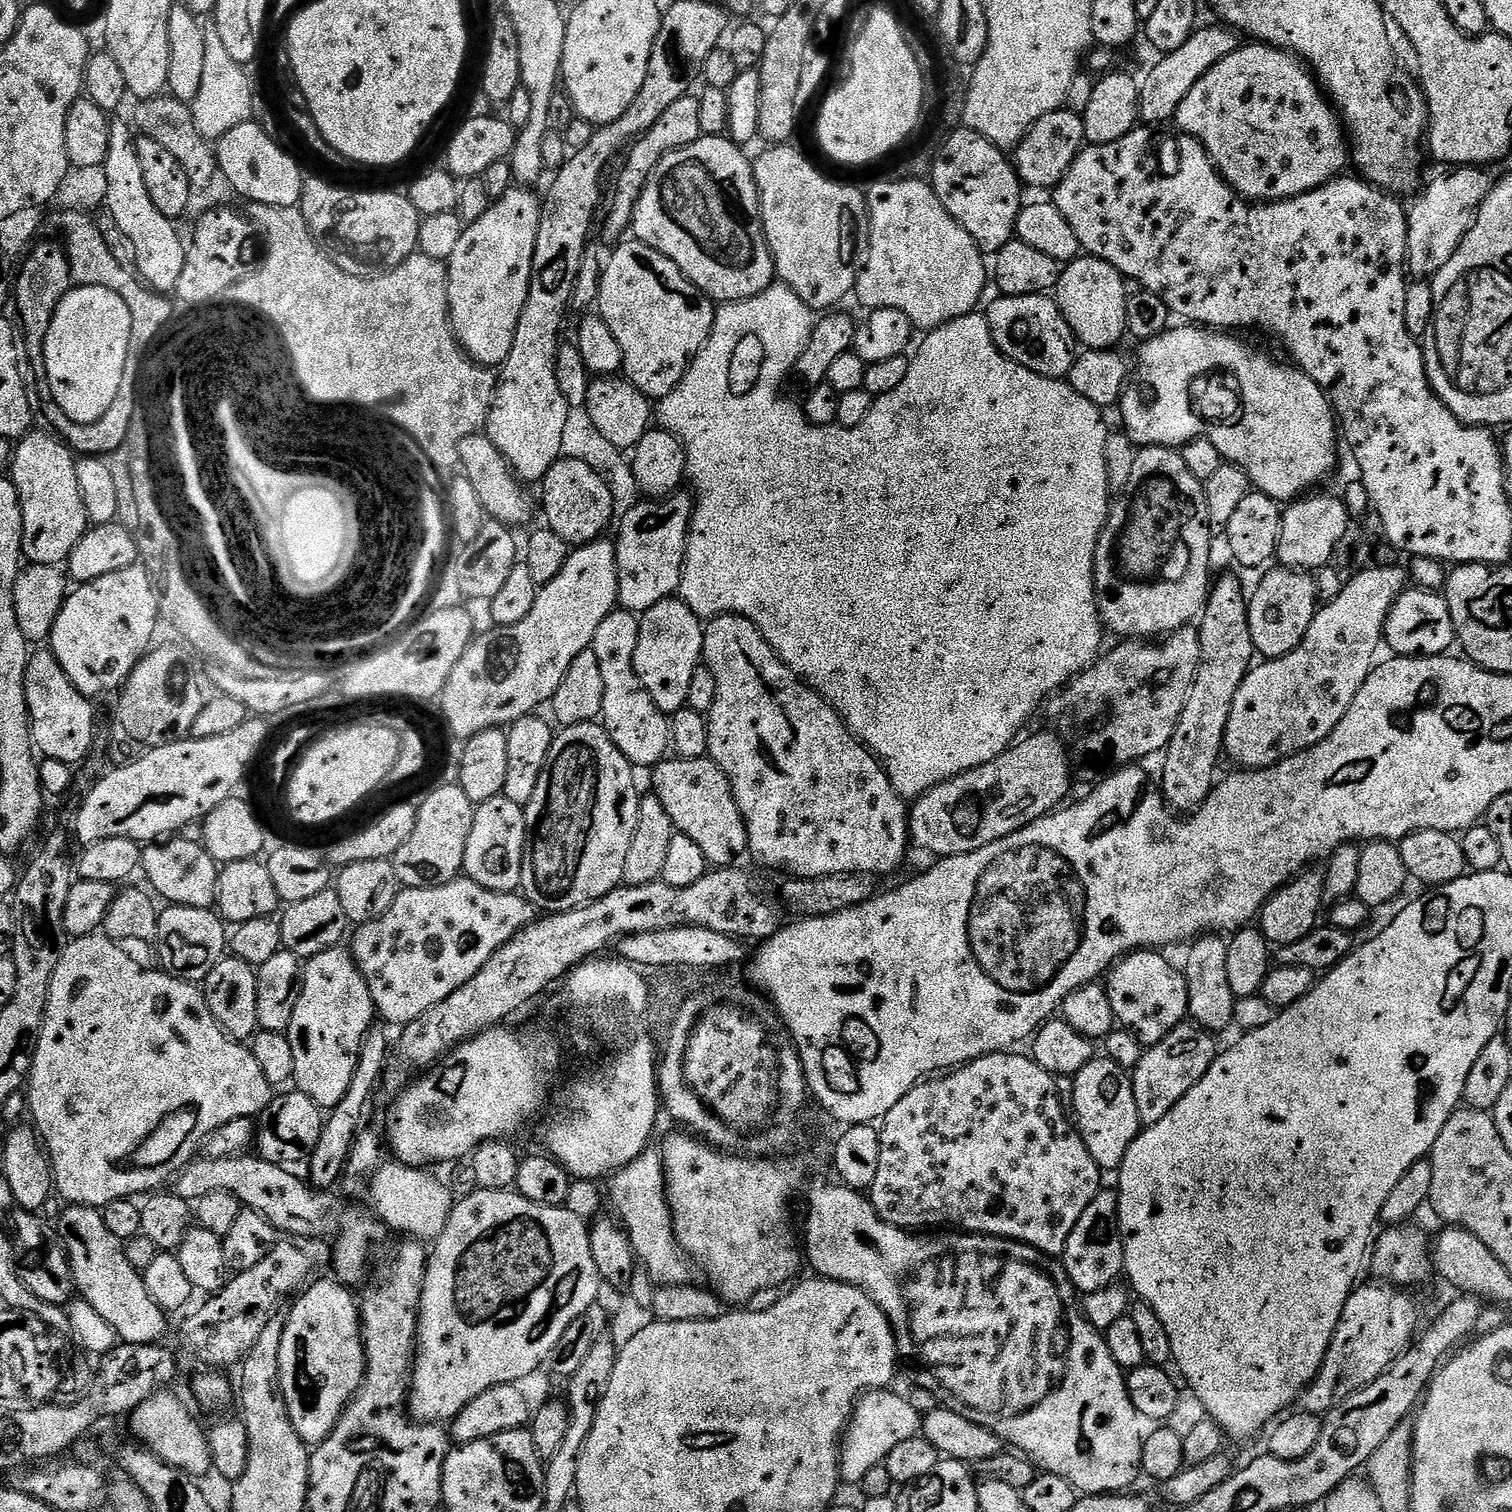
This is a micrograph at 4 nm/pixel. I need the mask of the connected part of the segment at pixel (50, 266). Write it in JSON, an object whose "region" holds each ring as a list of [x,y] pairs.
{"region":[[[33,243],[14,285],[14,304],[20,315],[19,327],[24,333],[28,358],[44,358],[44,339],[50,330],[50,322],[58,302],[68,293],[72,275],[68,266],[68,256],[63,247],[56,244]]]}

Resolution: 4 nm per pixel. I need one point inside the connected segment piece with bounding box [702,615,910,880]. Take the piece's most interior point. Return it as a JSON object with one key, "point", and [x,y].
{"point":[815,802]}

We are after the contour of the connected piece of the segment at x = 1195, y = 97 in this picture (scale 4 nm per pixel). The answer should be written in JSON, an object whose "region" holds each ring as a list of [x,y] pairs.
{"region":[[[1248,42],[1237,52],[1230,54],[1230,58],[1222,58],[1222,62],[1218,62],[1205,76],[1198,78],[1198,82],[1194,82],[1194,90],[1190,90],[1190,94],[1186,94],[1186,98],[1182,98],[1182,106],[1178,106],[1174,124],[1179,131],[1192,136],[1208,151],[1208,157],[1216,165],[1220,175],[1230,185],[1232,191],[1236,193],[1237,197],[1249,202],[1289,200],[1295,196],[1301,196],[1303,192],[1320,188],[1322,185],[1330,183],[1331,180],[1337,179],[1347,169],[1344,167],[1349,167],[1350,164],[1350,144],[1342,131],[1342,121],[1335,107],[1322,91],[1315,75],[1299,56],[1282,48],[1273,48],[1270,44]]]}

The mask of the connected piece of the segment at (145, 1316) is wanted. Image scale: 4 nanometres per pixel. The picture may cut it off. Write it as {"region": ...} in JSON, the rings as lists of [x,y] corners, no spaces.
{"region":[[[68,1206],[60,1216],[58,1235],[60,1243],[72,1263],[72,1279],[76,1281],[79,1295],[110,1326],[114,1326],[117,1337],[126,1344],[154,1344],[163,1341],[169,1317],[147,1292],[144,1277],[130,1266],[124,1253],[124,1244],[110,1230],[106,1230],[103,1215],[87,1206]]]}

